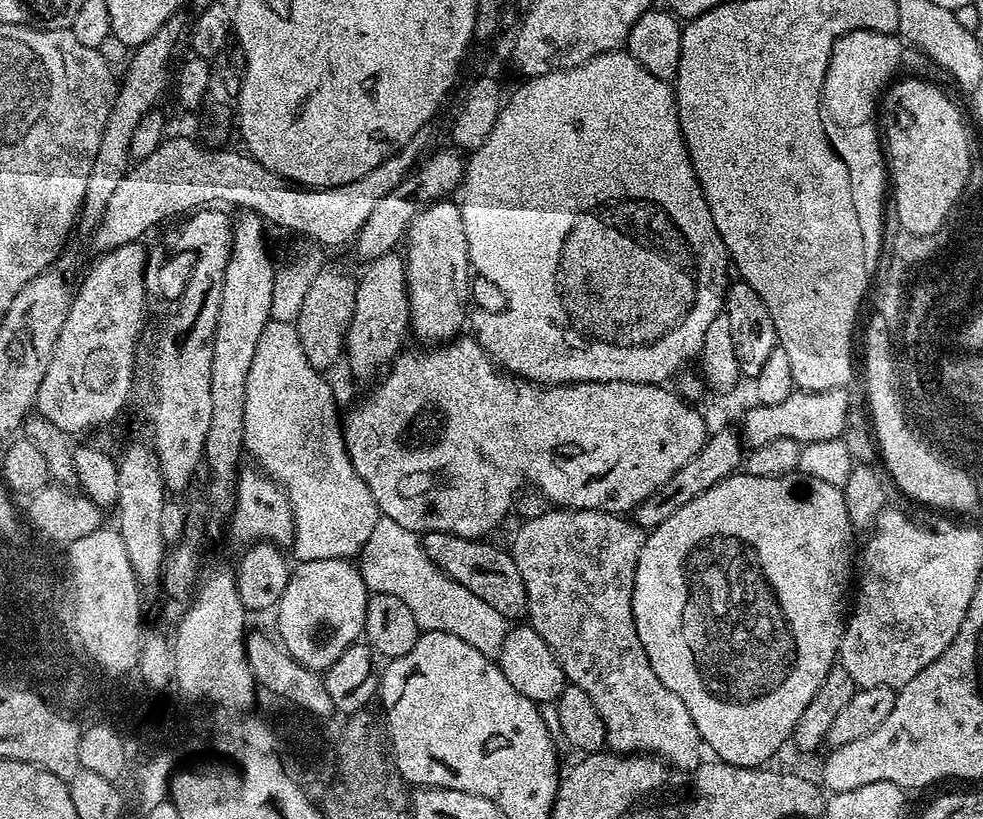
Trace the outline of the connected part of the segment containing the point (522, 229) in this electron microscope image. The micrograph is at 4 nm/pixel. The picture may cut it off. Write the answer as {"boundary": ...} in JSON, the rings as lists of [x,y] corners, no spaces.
{"boundary":[[[626,50],[603,52],[577,68],[563,68],[561,72],[534,76],[523,83],[501,107],[498,122],[494,122],[494,130],[490,130],[490,138],[486,138],[486,142],[467,157],[464,183],[458,196],[462,226],[466,226],[469,265],[476,276],[490,278],[490,282],[502,290],[508,303],[503,312],[480,312],[477,315],[475,339],[503,371],[545,386],[582,382],[663,385],[688,366],[683,364],[691,360],[693,363],[699,357],[706,329],[724,311],[724,294],[730,283],[728,247],[718,234],[718,226],[714,226],[710,206],[694,174],[678,122],[673,85],[667,80],[654,78],[654,74],[650,74],[650,70],[643,68]]]}

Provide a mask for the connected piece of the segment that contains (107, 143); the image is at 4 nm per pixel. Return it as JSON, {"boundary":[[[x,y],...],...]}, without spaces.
{"boundary":[[[177,14],[175,16],[170,17],[165,22],[165,24],[163,24],[163,26],[160,27],[160,29],[158,30],[158,34],[154,34],[154,38],[150,38],[146,42],[142,42],[141,44],[139,44],[138,47],[136,47],[136,49],[134,49],[134,51],[131,53],[131,55],[129,55],[126,61],[126,67],[123,69],[123,71],[125,70],[124,76],[122,72],[122,83],[116,89],[116,101],[114,101],[114,103],[112,104],[112,109],[110,110],[110,118],[106,122],[106,130],[102,130],[102,143],[100,143],[100,145],[98,146],[98,154],[94,154],[94,167],[92,167],[92,169],[90,170],[90,178],[86,182],[86,194],[82,198],[82,206],[80,207],[80,215],[78,217],[78,228],[79,228],[79,231],[81,230],[84,231],[84,234],[90,234],[92,231],[94,231],[94,229],[96,229],[96,227],[98,226],[98,222],[102,222],[102,214],[106,214],[106,206],[108,205],[108,203],[110,203],[110,198],[111,196],[114,195],[115,188],[120,185],[120,183],[122,182],[122,178],[128,172],[128,169],[130,167],[130,157],[129,157],[130,140],[133,137],[134,130],[137,129],[138,127],[138,122],[142,121],[143,116],[146,115],[147,112],[151,111],[152,109],[155,109],[157,105],[160,104],[158,103],[160,100],[160,95],[162,95],[163,92],[167,90],[167,88],[169,91],[170,73],[173,71],[173,68],[174,68],[174,64],[172,66],[172,55],[174,55],[176,52],[176,43],[179,42],[180,35],[182,35],[183,32],[185,35],[185,32],[186,32],[186,22],[184,26],[184,20],[182,16],[183,15]]]}

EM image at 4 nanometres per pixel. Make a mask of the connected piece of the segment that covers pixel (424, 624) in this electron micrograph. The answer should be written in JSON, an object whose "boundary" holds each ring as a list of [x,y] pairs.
{"boundary":[[[380,516],[359,552],[358,567],[369,593],[394,594],[394,598],[400,599],[410,609],[410,614],[414,614],[414,622],[418,622],[423,631],[454,634],[454,638],[470,642],[474,650],[487,656],[495,657],[499,653],[510,621],[487,602],[482,602],[482,598],[470,594],[466,586],[458,586],[454,578],[434,566],[421,537],[406,530],[406,526],[398,526],[398,522]]]}

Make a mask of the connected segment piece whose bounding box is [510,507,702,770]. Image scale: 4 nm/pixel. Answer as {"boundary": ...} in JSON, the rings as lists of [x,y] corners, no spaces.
{"boundary":[[[562,507],[552,511],[556,512],[530,517],[510,543],[512,557],[526,586],[527,623],[542,634],[542,642],[546,642],[554,658],[558,658],[565,681],[584,690],[590,696],[590,702],[594,702],[594,710],[598,710],[598,718],[602,718],[606,744],[611,751],[658,756],[673,769],[699,768],[702,741],[698,726],[694,726],[686,702],[682,702],[682,698],[678,698],[678,694],[654,674],[654,666],[650,666],[650,658],[646,658],[634,622],[634,574],[638,554],[642,554],[645,529],[615,512],[586,512]]]}

